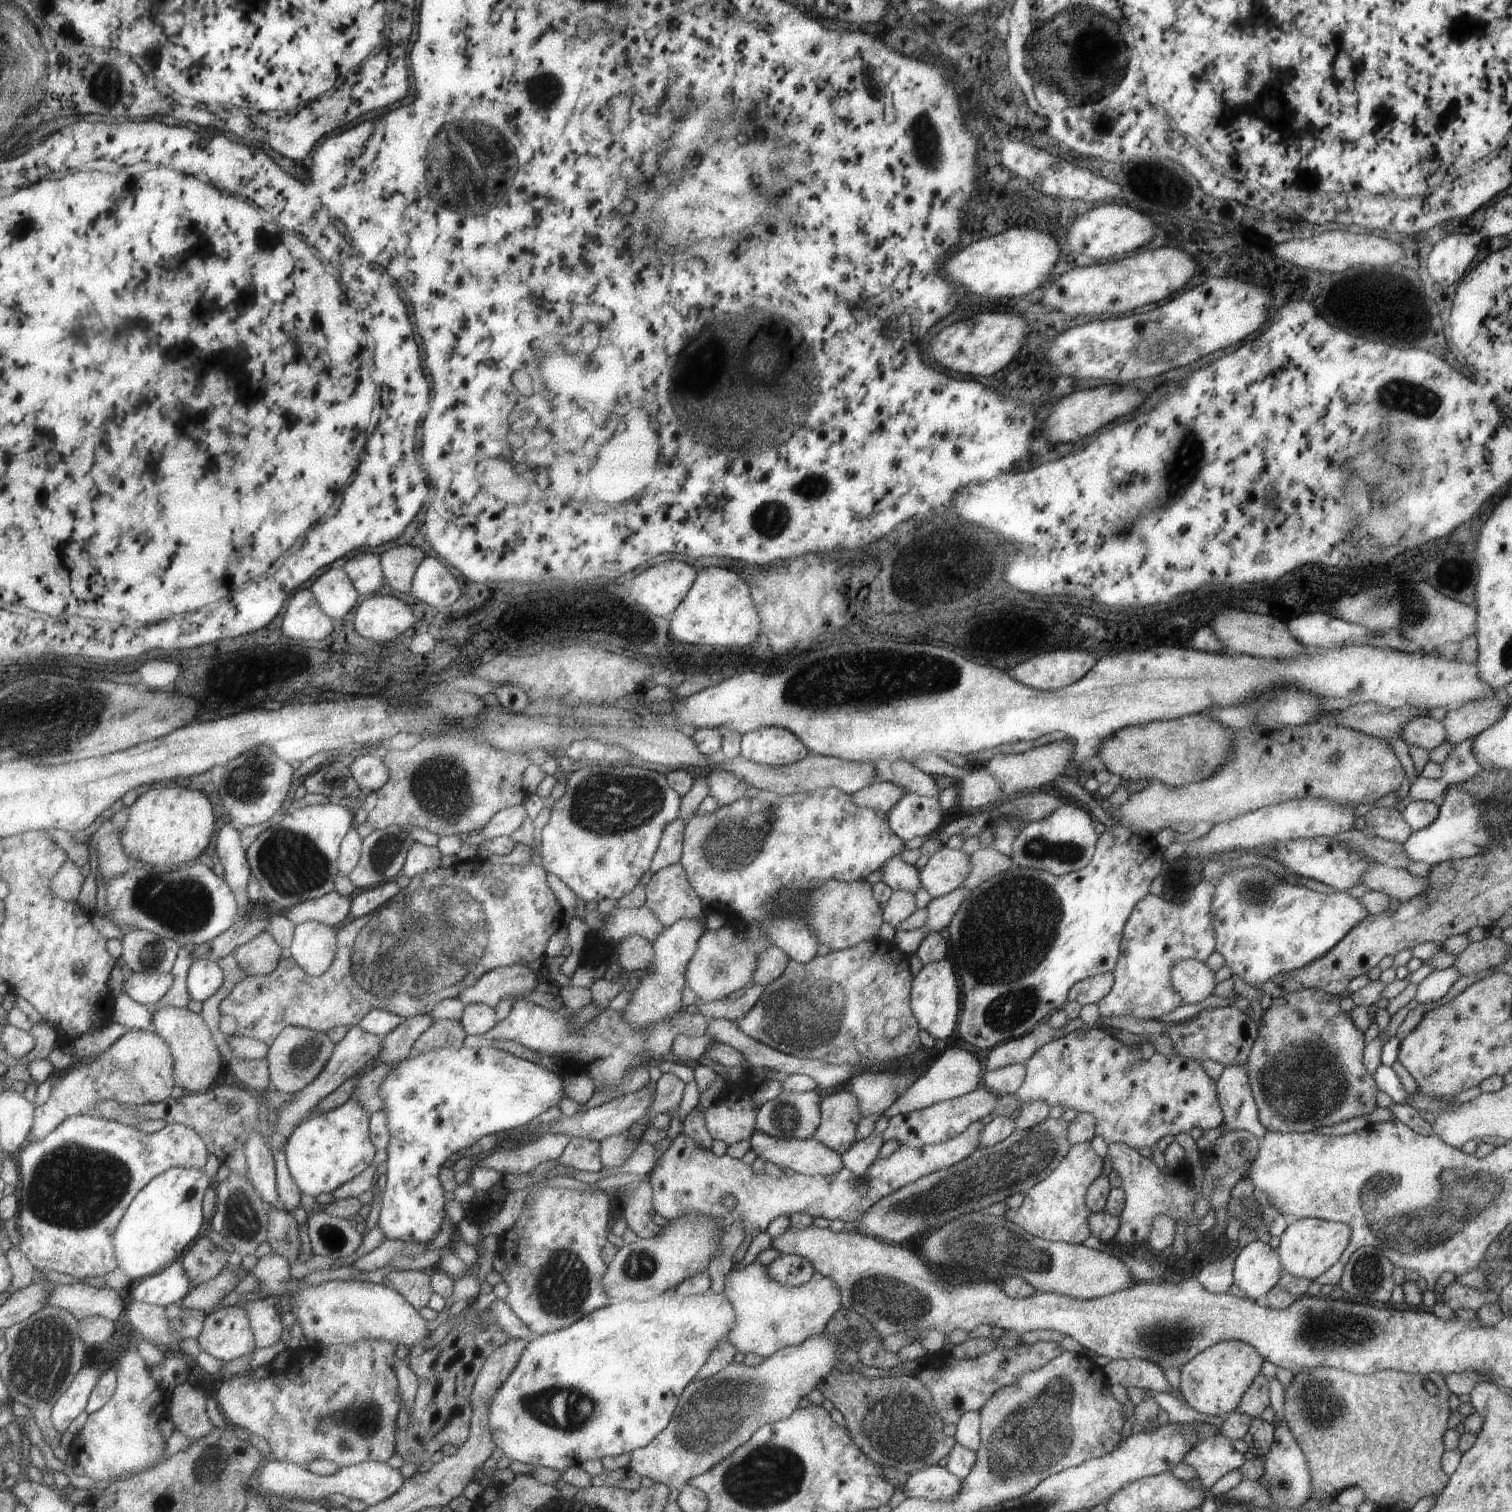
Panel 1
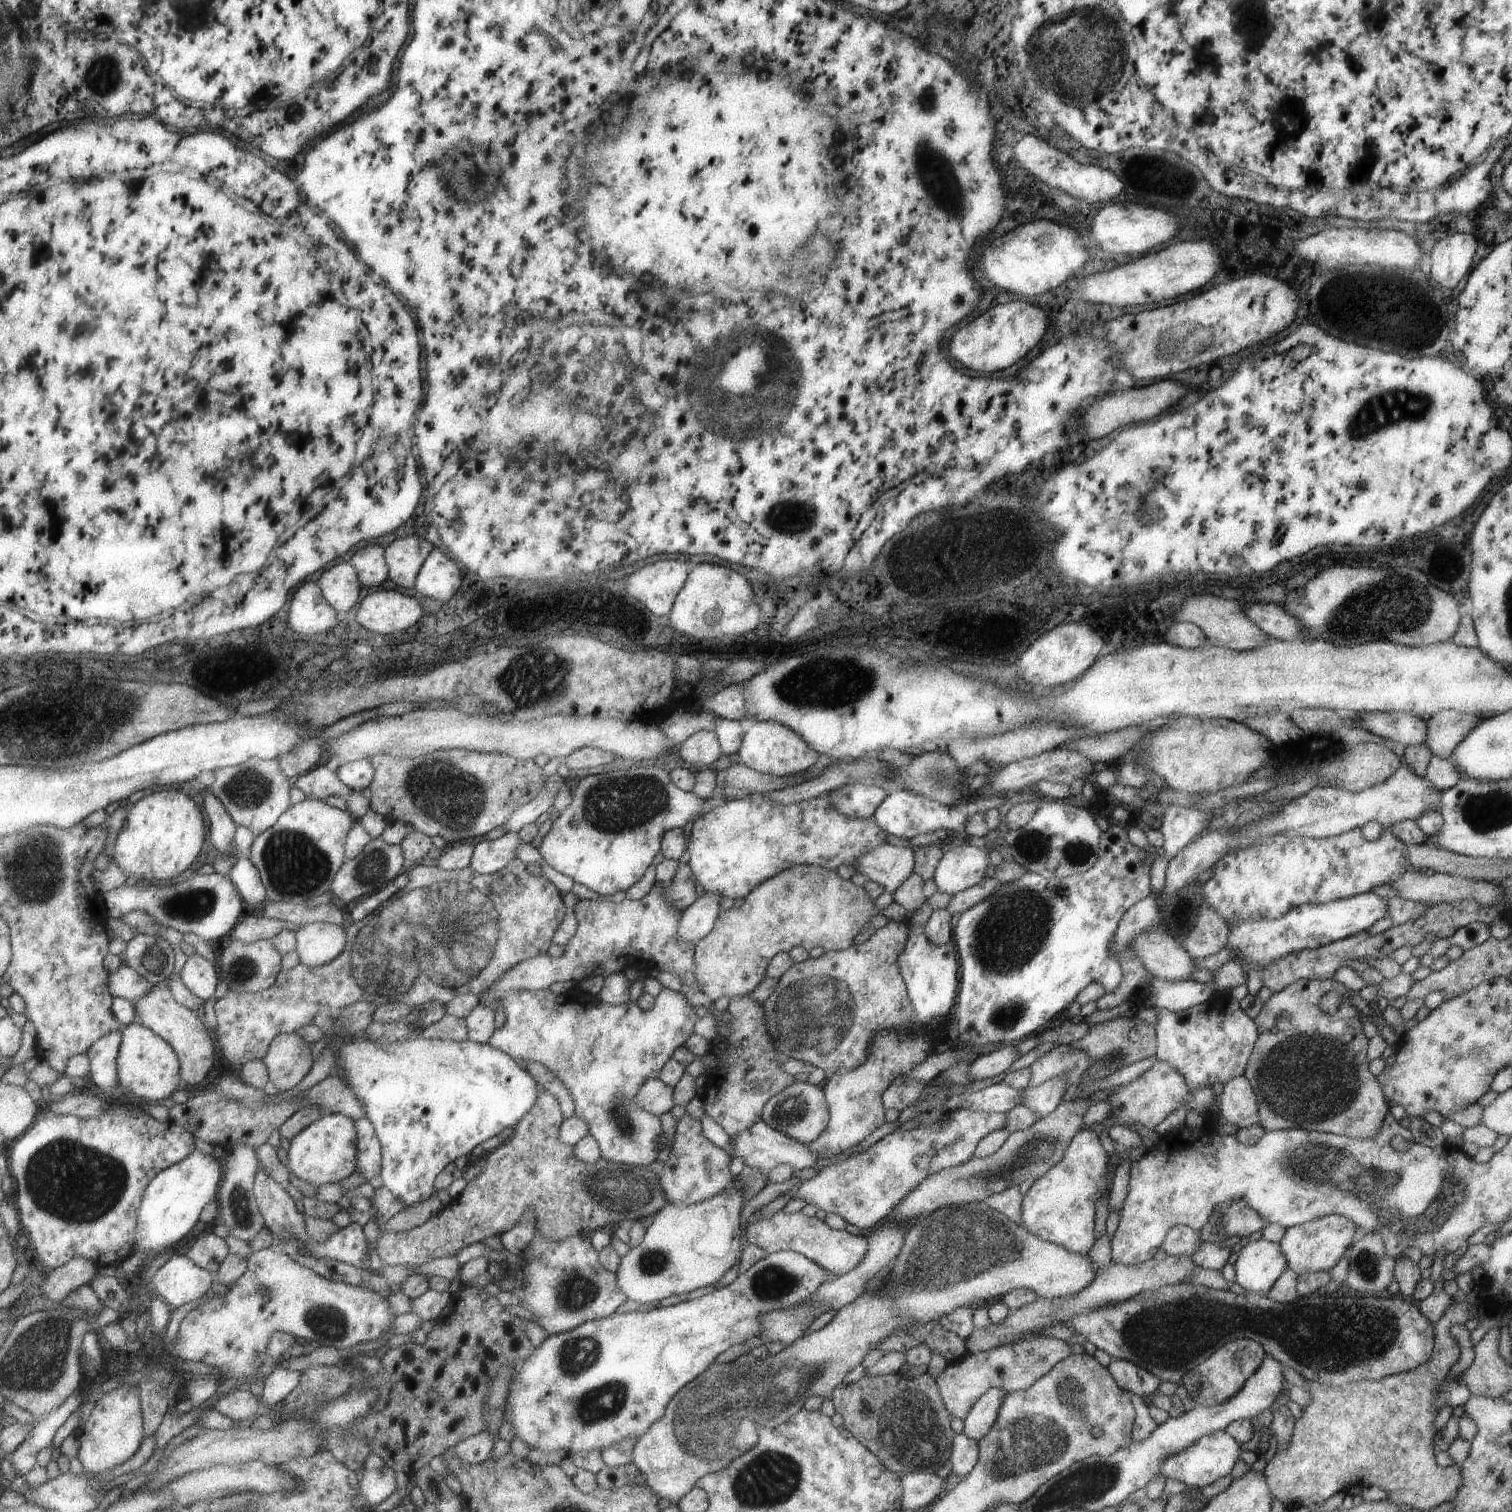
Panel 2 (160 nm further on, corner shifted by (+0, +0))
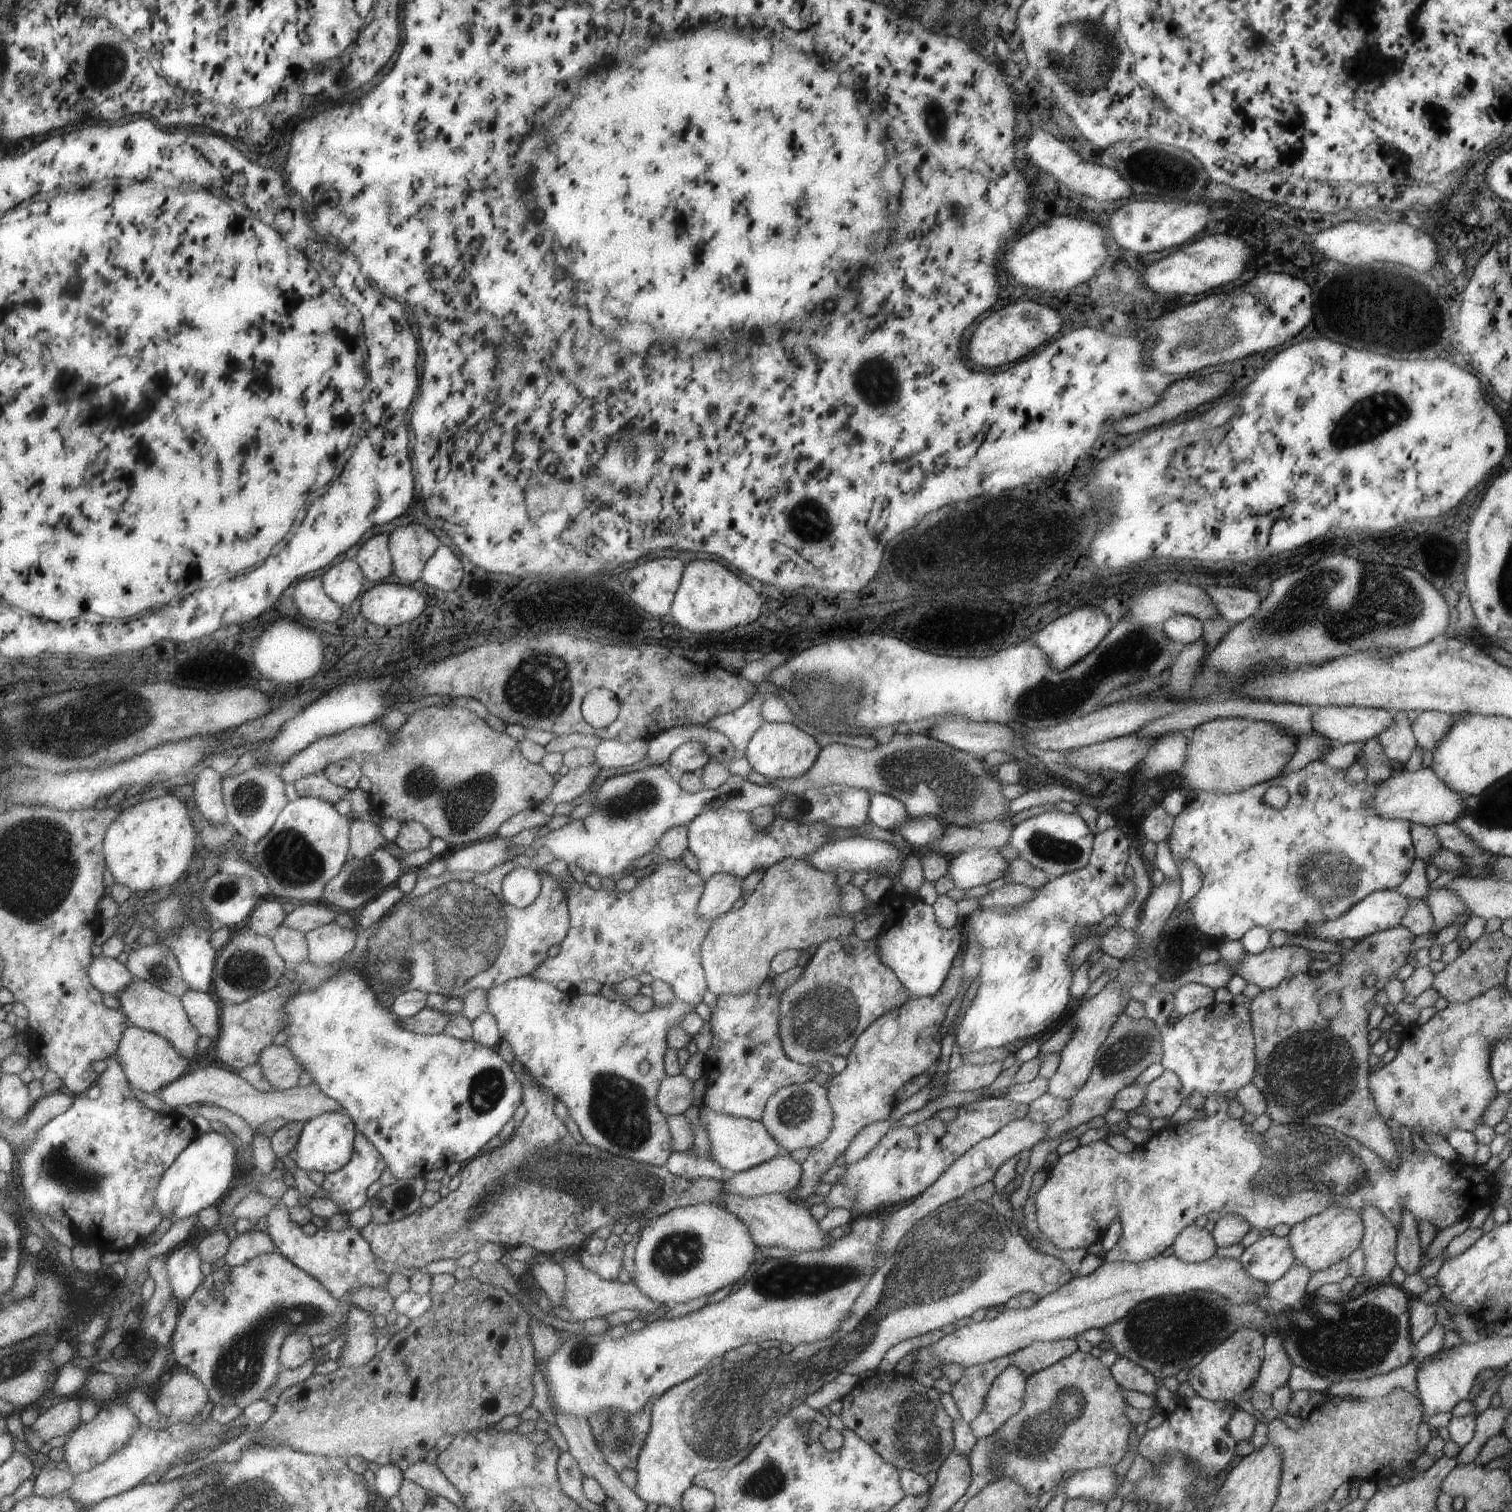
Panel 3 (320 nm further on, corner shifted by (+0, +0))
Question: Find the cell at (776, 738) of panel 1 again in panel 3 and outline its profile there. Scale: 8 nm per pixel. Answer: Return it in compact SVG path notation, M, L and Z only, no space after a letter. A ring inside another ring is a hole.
M764 723L747 742L743 756L749 767L767 779L787 779L805 774L813 765L820 747L815 740L791 724Z

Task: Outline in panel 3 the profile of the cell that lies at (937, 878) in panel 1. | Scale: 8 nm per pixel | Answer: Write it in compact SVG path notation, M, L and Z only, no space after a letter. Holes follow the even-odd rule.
M969 848L948 860L947 874L953 888L968 890L985 886L998 878L1005 878L1008 862L992 848Z

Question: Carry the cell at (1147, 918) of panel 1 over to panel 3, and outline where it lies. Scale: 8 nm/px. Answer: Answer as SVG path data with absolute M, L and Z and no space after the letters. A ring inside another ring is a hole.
M1187 983L1171 993L1171 1016L1169 1020L1174 1023L1185 1014L1205 1008L1214 1002L1214 991L1198 983Z

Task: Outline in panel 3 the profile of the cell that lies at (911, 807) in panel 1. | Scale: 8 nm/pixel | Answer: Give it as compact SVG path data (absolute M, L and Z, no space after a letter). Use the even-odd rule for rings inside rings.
M871 793L869 803L867 817L877 828L888 831L895 828L897 824L905 822L905 818L909 818L909 814L905 812L905 806L891 796Z

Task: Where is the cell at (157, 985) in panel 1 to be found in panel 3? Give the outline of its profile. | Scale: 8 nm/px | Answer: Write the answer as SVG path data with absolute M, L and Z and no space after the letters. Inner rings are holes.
M97 955L95 961L88 968L89 979L101 993L117 995L122 992L135 977L127 965L119 960Z

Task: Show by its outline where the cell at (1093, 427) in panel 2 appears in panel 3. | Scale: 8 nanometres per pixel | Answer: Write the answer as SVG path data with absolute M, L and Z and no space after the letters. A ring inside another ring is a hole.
M1215 372L1215 374L1209 374L1209 376L1195 376L1195 378L1187 378L1187 380L1179 380L1175 384L1171 384L1165 394L1163 394L1163 400L1139 414L1133 414L1133 416L1125 416L1123 420L1115 422L1113 424L1113 430L1119 432L1119 434L1129 434L1129 432L1141 432L1141 430L1147 430L1151 426L1159 426L1163 422L1171 422L1175 420L1179 414L1183 412L1189 412L1193 410L1195 406L1203 404L1203 402L1209 402L1221 394L1225 394L1229 388L1233 386L1233 376L1227 374L1227 372Z

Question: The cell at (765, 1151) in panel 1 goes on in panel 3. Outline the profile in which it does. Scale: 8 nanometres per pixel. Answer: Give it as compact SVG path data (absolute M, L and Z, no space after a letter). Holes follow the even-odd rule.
M703 1105L699 1109L699 1124L706 1126L709 1136L709 1156L719 1166L733 1173L739 1173L756 1165L763 1164L783 1152L781 1146L769 1136L760 1120L753 1121L745 1118L733 1118L727 1114L717 1114Z

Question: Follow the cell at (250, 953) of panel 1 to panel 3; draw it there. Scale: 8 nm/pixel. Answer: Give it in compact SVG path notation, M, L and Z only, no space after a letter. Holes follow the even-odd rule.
M240 927L236 934L216 961L215 989L220 1003L248 1002L249 998L278 986L287 975L286 961L277 951L272 935L260 936L250 927Z

